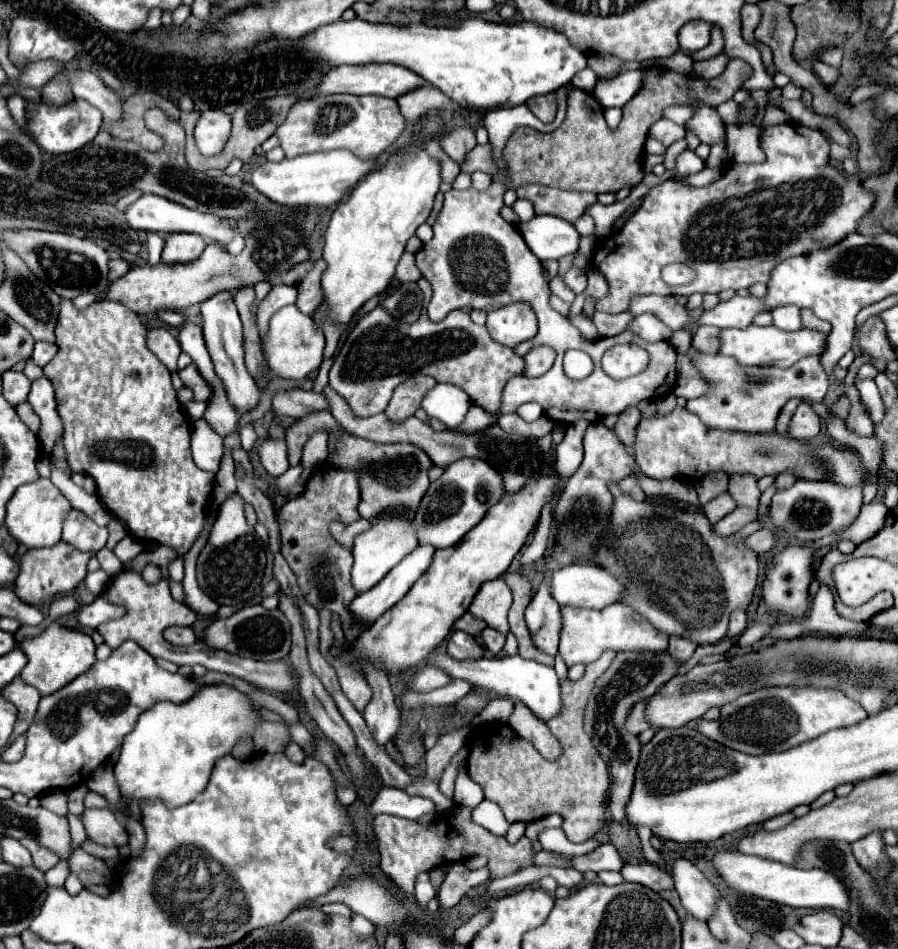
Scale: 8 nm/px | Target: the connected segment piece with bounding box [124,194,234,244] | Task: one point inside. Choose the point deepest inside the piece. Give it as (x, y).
(151, 213)

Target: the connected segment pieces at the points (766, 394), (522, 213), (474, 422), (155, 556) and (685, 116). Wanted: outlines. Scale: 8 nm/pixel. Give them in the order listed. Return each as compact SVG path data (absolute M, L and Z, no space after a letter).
M700 354L692 356L696 368L704 374L706 382L712 386L710 394L690 400L686 410L696 414L706 426L716 430L742 430L744 434L768 434L774 430L776 416L790 398L810 398L820 402L828 392L828 378L820 366L818 356L802 358L792 368L776 366L740 366L734 358L720 354Z
M516 200L514 206L512 206L512 210L516 212L516 216L518 216L522 222L524 222L524 220L530 220L530 218L536 214L532 202L528 202L528 200Z
M472 404L468 414L466 414L466 420L456 426L456 432L462 432L462 434L470 434L472 430L486 430L488 426L494 426L496 424L496 416L494 414L488 414L484 408Z
M160 546L156 550L144 550L144 552L140 552L134 560L130 560L128 564L124 564L124 568L134 570L134 572L142 572L142 568L146 564L156 564L160 568L166 568L168 562L174 560L174 558L176 558L176 552L174 550L170 550L166 546Z
M672 104L672 106L664 108L664 112L662 112L662 118L672 120L674 124L680 124L680 126L684 126L690 120L690 116L692 116L692 108L690 106L678 106L678 104Z

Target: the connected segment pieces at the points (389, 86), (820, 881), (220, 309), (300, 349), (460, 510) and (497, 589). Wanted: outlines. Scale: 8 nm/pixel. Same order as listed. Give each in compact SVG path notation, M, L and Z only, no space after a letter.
M364 64L364 66L338 66L332 68L322 84L318 86L318 96L320 94L376 94L376 96L386 96L386 98L400 98L416 88L422 86L432 86L424 78L420 78L416 72L398 66L398 64Z
M718 852L714 856L714 866L718 874L726 880L726 884L742 894L766 898L792 908L834 908L848 912L850 906L848 886L844 886L844 882L840 882L836 874L828 874L828 870L802 870L772 862L768 858L746 856L740 852Z
M218 292L216 296L208 298L206 302L200 304L200 314L202 314L202 328L204 328L204 340L208 346L208 352L214 362L214 370L224 382L226 392L230 392L230 402L236 406L238 412L250 412L256 408L260 400L260 392L256 388L254 378L248 374L246 364L244 364L244 340L242 340L242 322L236 310L236 304L232 300L230 292Z
M286 306L278 310L270 320L270 330L262 338L262 350L266 352L266 360L272 372L282 378L304 380L310 372L318 370L324 360L324 334L316 328L312 316L302 314L296 306Z
M460 458L452 462L444 474L430 484L416 510L416 532L420 544L432 544L436 548L448 548L460 542L504 494L500 474L480 458Z
M502 578L482 584L480 592L476 594L470 612L484 620L490 628L496 628L502 634L508 634L508 610L512 606L512 592Z

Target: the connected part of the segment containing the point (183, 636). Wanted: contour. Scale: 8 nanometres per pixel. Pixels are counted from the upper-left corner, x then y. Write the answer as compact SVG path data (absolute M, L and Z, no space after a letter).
M170 626L164 630L164 638L176 646L188 646L188 644L194 644L198 640L190 626L188 628L186 626Z

